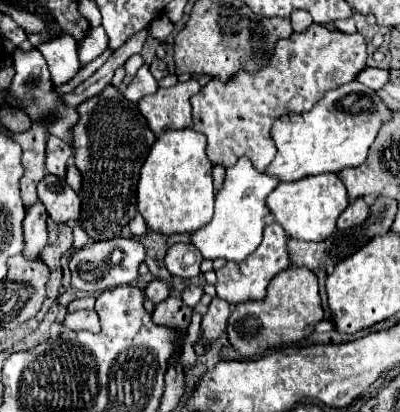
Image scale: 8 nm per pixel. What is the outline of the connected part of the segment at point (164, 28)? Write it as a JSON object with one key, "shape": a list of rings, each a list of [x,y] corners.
{"shape":[[[159,16],[157,20],[153,20],[149,24],[149,36],[157,38],[157,40],[165,40],[171,34],[171,30],[173,30],[173,24],[167,16]]]}

